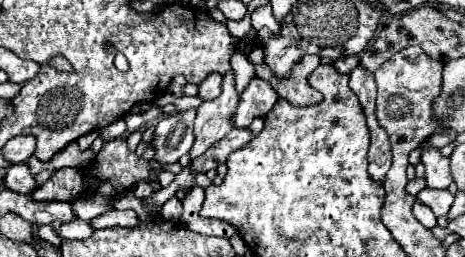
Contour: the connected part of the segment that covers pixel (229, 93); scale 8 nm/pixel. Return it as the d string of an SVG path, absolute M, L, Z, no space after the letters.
M232 72L222 80L222 94L216 100L206 100L198 106L198 116L194 120L196 142L190 150L190 158L202 156L214 142L222 140L232 128L230 120L238 108L238 92L234 88Z

